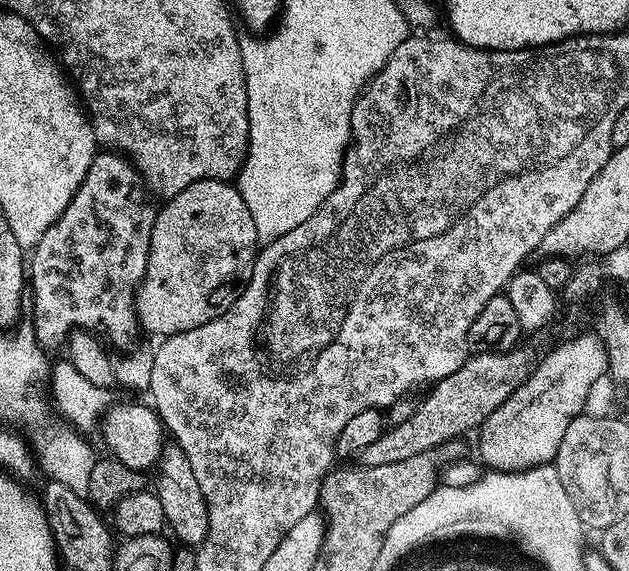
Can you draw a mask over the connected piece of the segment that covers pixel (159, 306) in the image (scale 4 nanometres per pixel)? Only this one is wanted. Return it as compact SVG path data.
M225 180L192 182L192 186L184 186L180 194L169 197L163 204L166 205L159 207L154 217L146 269L134 295L141 331L151 332L157 338L196 330L196 326L204 326L204 322L212 322L212 318L224 314L250 281L254 257L260 251L252 214L248 214L248 206L244 206L244 198L240 198L233 183Z

